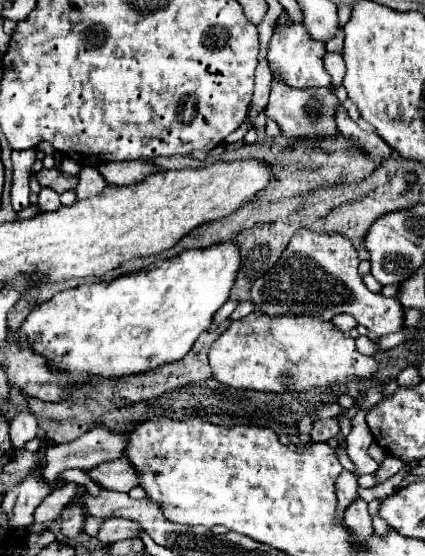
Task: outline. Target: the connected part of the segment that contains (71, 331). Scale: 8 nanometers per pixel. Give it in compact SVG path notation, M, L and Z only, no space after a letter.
M218 242L206 250L186 250L164 264L150 264L134 274L124 274L112 282L96 282L62 290L48 302L36 306L18 328L18 342L42 354L52 368L70 370L74 382L88 382L90 376L130 376L156 370L166 362L176 362L188 354L196 338L208 330L216 310L228 300L238 274L240 258L234 242Z

